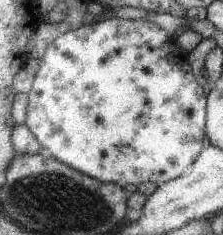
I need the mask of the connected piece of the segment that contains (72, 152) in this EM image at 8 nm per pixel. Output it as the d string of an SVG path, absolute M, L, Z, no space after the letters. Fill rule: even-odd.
M101 18L98 22L86 23L74 30L60 34L46 46L44 56L38 60L40 66L38 66L32 86L27 92L23 124L32 132L32 136L40 144L43 153L86 176L106 183L119 184L122 188L128 184L137 186L147 182L166 183L167 180L175 179L186 172L198 158L200 148L202 148L202 136L204 136L204 104L207 104L204 88L192 76L192 72L186 64L186 52L182 52L172 40L168 40L168 34L164 30L160 30L158 26L154 26L154 23L146 19Z

